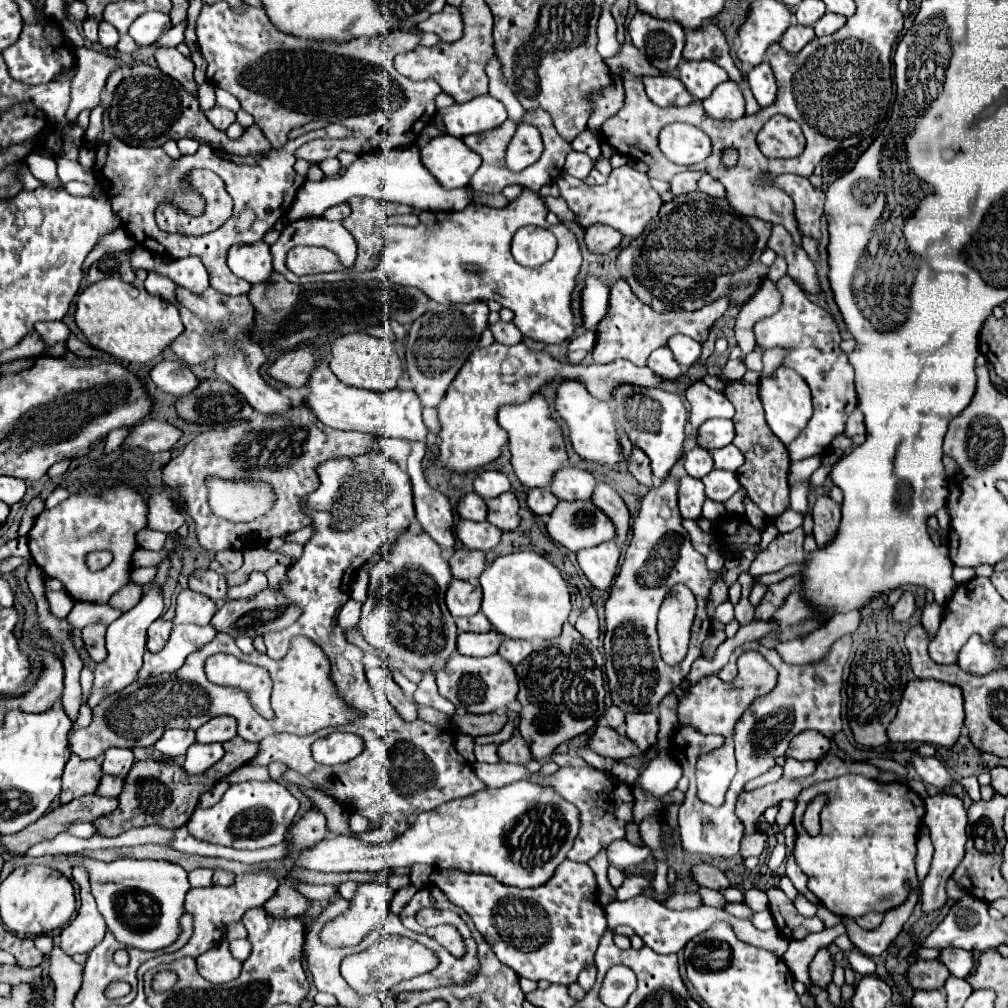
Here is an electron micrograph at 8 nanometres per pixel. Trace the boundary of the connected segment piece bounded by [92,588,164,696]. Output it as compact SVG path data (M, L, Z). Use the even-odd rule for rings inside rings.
M152 588L152 590L144 590L144 596L140 600L138 606L134 606L132 610L124 612L124 616L120 616L116 622L112 622L108 626L108 634L106 634L106 650L108 656L96 664L94 668L94 686L96 688L104 688L106 696L114 694L122 688L126 688L128 684L132 684L138 678L138 672L142 668L142 656L146 652L146 630L148 626L160 618L162 614L162 592L160 588Z

